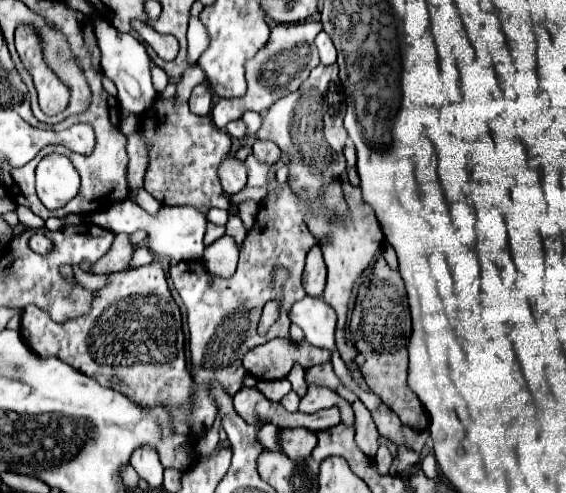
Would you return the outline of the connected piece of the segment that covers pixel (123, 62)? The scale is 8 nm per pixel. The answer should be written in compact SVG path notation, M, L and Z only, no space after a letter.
M95 19L93 25L95 25L97 43L101 49L101 69L117 85L117 89L119 89L117 99L119 99L121 107L135 115L143 113L157 99L157 91L151 85L151 73L149 73L151 61L149 61L145 47L129 33L115 31L115 27L111 27L111 23L107 23L105 19Z

